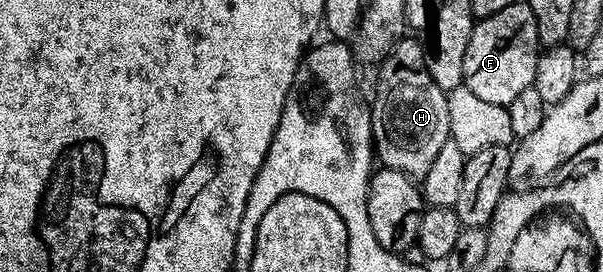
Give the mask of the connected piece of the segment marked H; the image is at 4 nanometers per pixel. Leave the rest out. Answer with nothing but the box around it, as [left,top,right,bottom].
[371,38,449,178]

